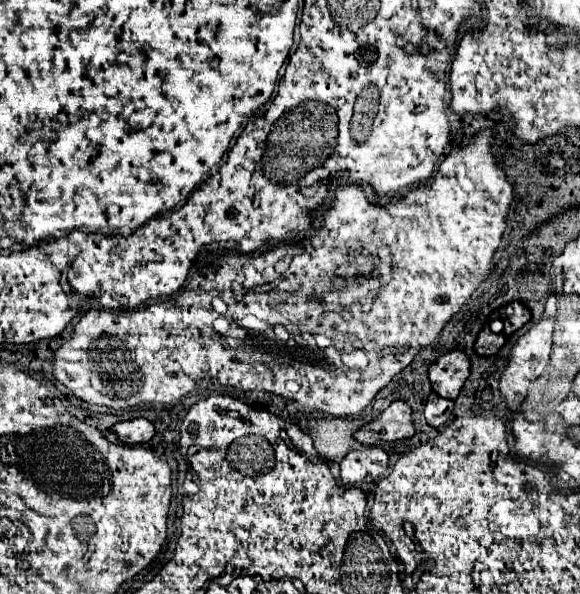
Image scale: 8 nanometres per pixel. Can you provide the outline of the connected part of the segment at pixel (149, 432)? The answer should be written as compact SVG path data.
M132 419L116 423L114 427L116 437L126 445L140 445L154 437L154 425L148 419Z

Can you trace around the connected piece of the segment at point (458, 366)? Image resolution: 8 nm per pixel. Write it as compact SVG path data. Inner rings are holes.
M452 349L430 365L428 377L434 393L446 399L456 399L464 381L470 375L470 361L464 351Z

